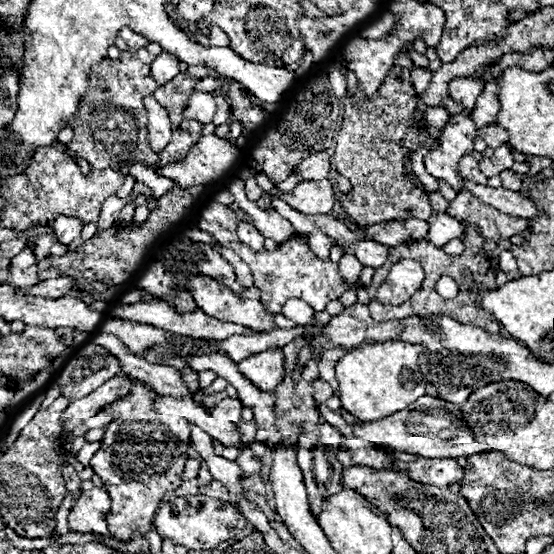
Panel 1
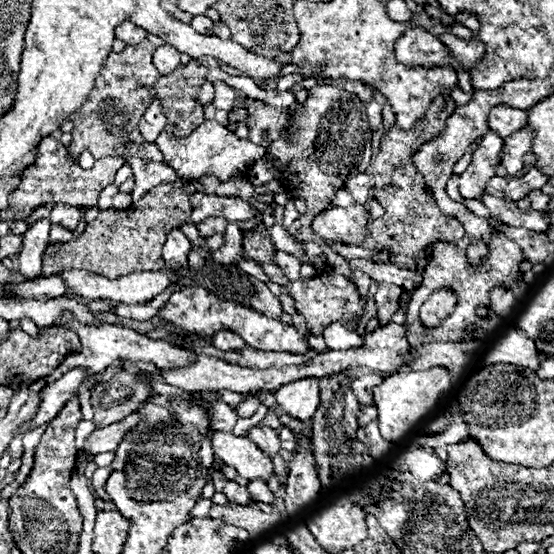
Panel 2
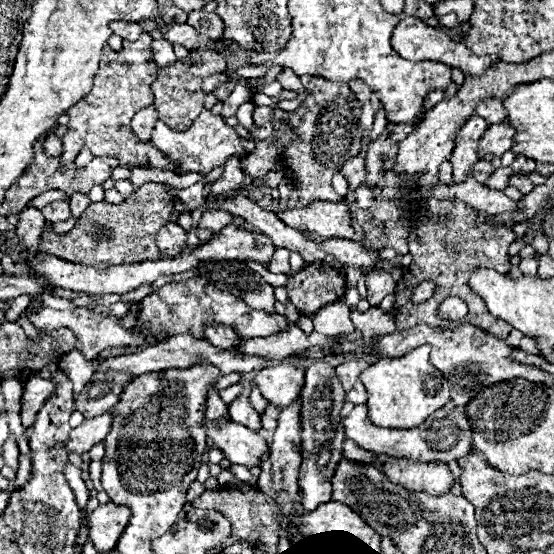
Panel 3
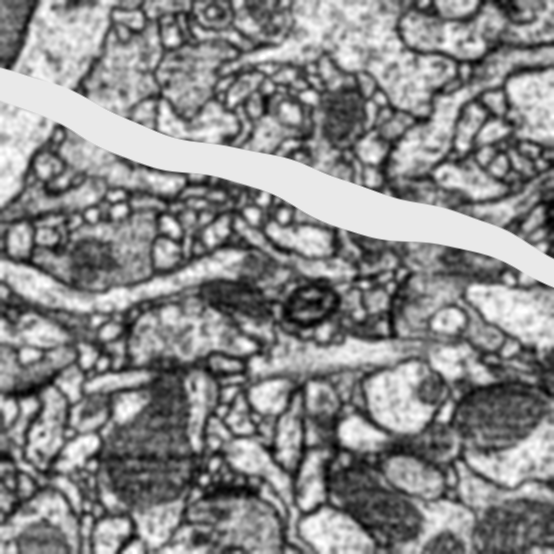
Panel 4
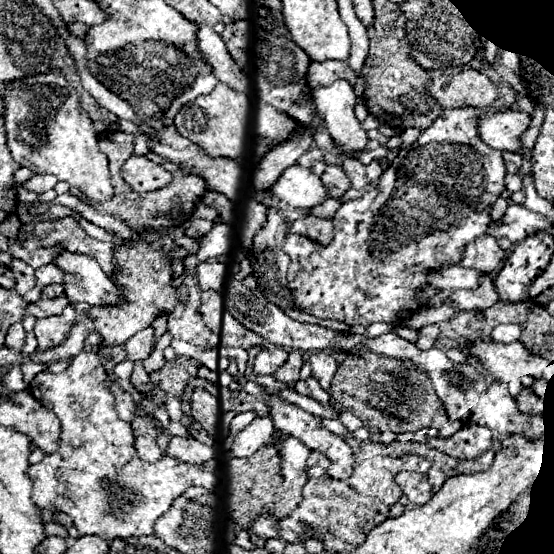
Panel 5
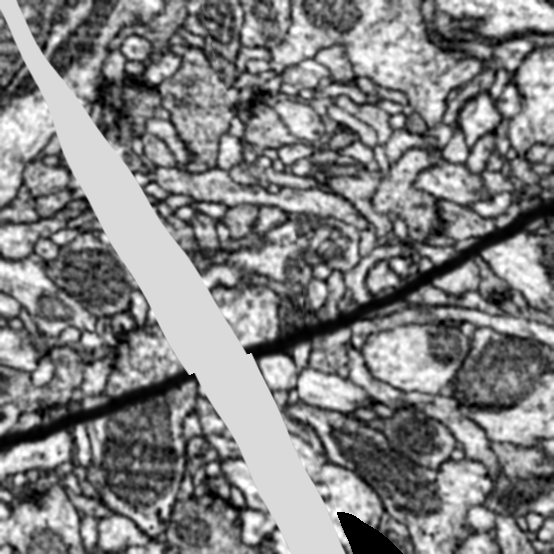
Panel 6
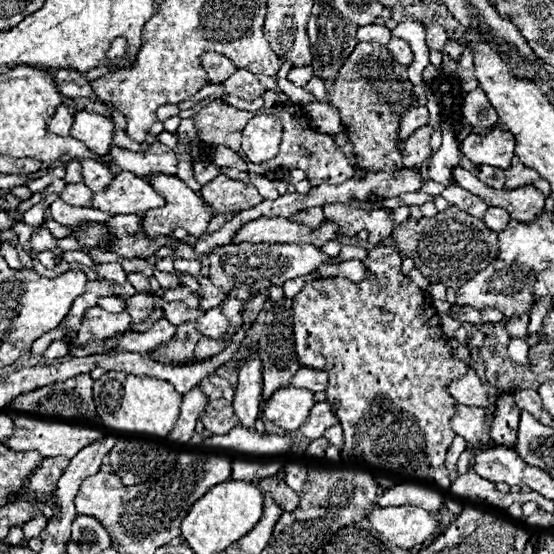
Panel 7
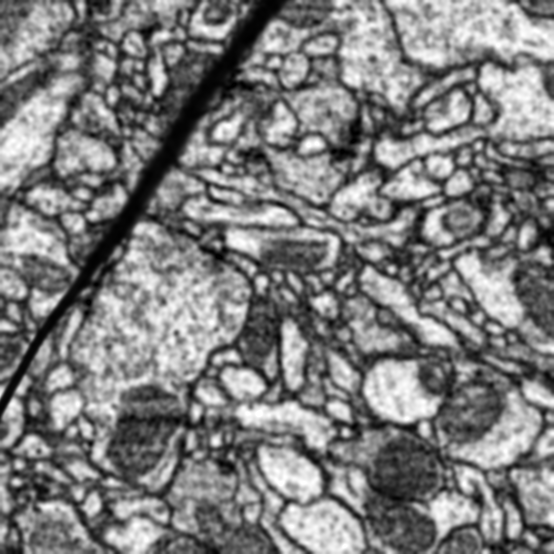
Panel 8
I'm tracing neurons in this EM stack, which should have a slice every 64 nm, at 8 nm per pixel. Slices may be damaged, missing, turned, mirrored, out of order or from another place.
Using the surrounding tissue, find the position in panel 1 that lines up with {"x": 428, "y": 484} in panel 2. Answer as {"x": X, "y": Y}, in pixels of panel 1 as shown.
{"x": 446, "y": 493}

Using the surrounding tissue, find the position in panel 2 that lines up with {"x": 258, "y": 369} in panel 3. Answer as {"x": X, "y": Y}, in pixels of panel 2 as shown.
{"x": 274, "y": 386}

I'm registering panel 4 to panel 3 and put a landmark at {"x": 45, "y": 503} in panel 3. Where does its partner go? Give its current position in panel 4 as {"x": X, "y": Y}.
{"x": 40, "y": 517}

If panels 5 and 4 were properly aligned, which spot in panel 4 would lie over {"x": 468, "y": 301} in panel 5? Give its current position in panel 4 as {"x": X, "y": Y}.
{"x": 76, "y": 368}

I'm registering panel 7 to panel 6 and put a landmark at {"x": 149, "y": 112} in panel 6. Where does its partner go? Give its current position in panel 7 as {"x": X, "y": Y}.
{"x": 421, "y": 101}

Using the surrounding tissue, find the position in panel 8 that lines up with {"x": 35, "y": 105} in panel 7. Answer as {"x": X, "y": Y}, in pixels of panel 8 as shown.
{"x": 506, "y": 93}

